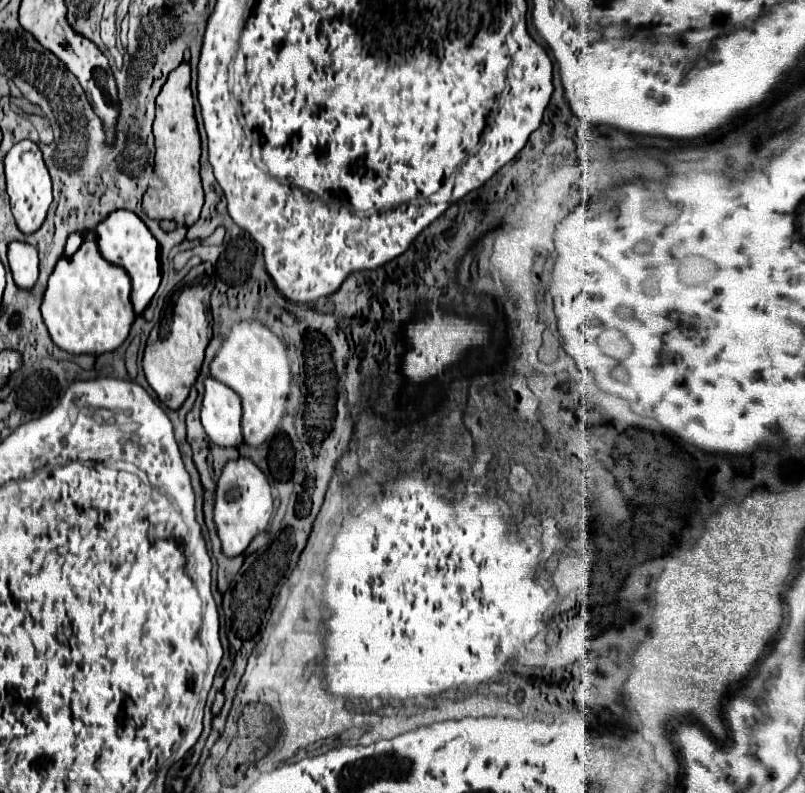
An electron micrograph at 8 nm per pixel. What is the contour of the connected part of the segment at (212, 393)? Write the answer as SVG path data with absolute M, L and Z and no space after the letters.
M207 378L201 404L201 424L211 442L219 446L239 446L241 436L241 400L225 384Z

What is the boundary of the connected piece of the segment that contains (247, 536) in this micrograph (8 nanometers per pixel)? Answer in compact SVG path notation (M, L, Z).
M249 458L229 460L217 480L215 516L213 516L223 554L229 558L239 556L249 546L249 542L267 528L271 514L273 514L273 498L265 474Z

